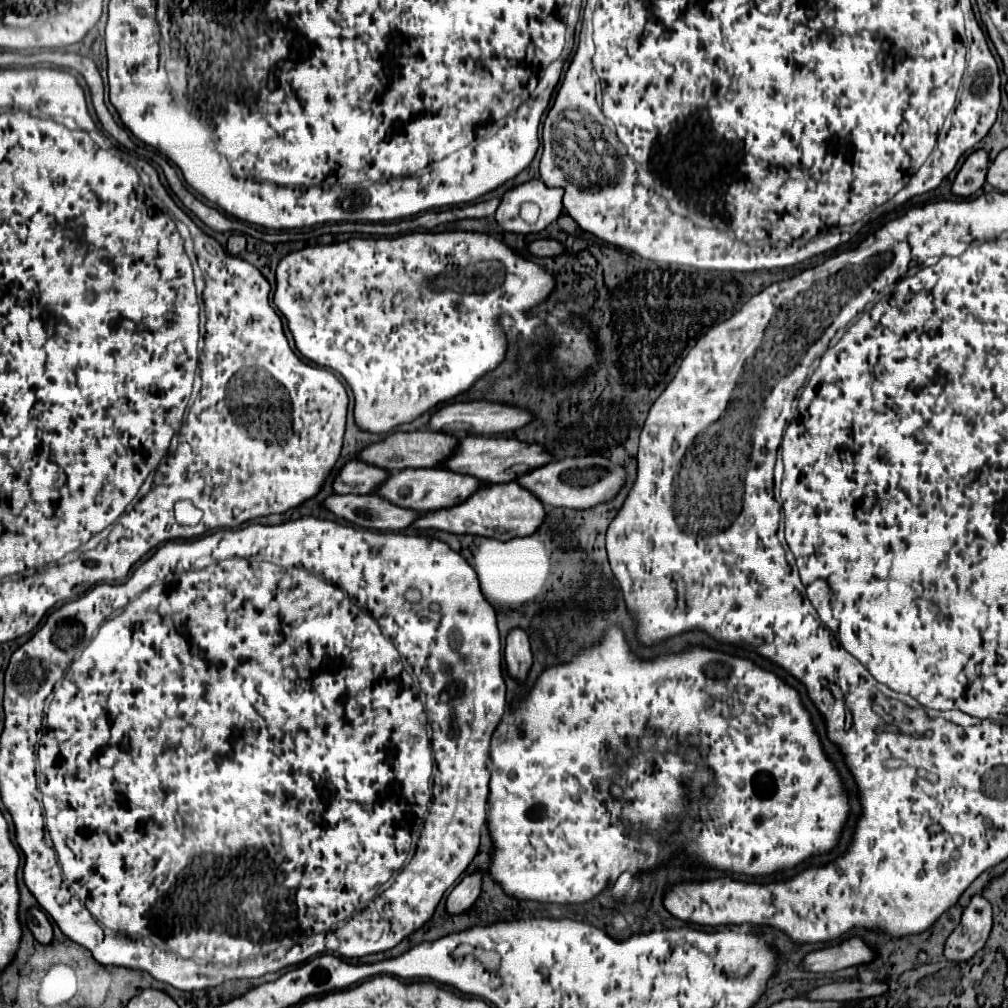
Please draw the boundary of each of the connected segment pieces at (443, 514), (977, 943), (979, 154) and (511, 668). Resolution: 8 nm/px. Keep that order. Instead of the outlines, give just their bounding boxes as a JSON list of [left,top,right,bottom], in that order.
[[412,482,546,540],[944,894,992,960],[952,150,988,196],[506,628,532,682]]

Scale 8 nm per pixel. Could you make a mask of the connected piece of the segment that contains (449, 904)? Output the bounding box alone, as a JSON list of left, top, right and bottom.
[446,870,484,914]

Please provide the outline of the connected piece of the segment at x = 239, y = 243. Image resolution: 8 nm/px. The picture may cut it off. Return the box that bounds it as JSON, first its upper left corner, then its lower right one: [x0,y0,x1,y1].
[228,234,246,254]

